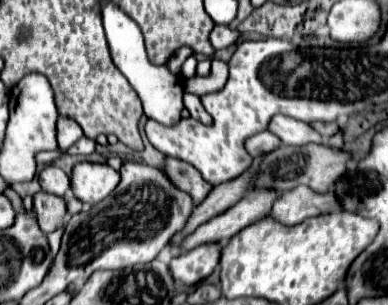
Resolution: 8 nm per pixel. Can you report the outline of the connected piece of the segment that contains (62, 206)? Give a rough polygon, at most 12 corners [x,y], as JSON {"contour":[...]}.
{"contour":[[34,194],[34,212],[44,234],[64,226],[66,200]]}

